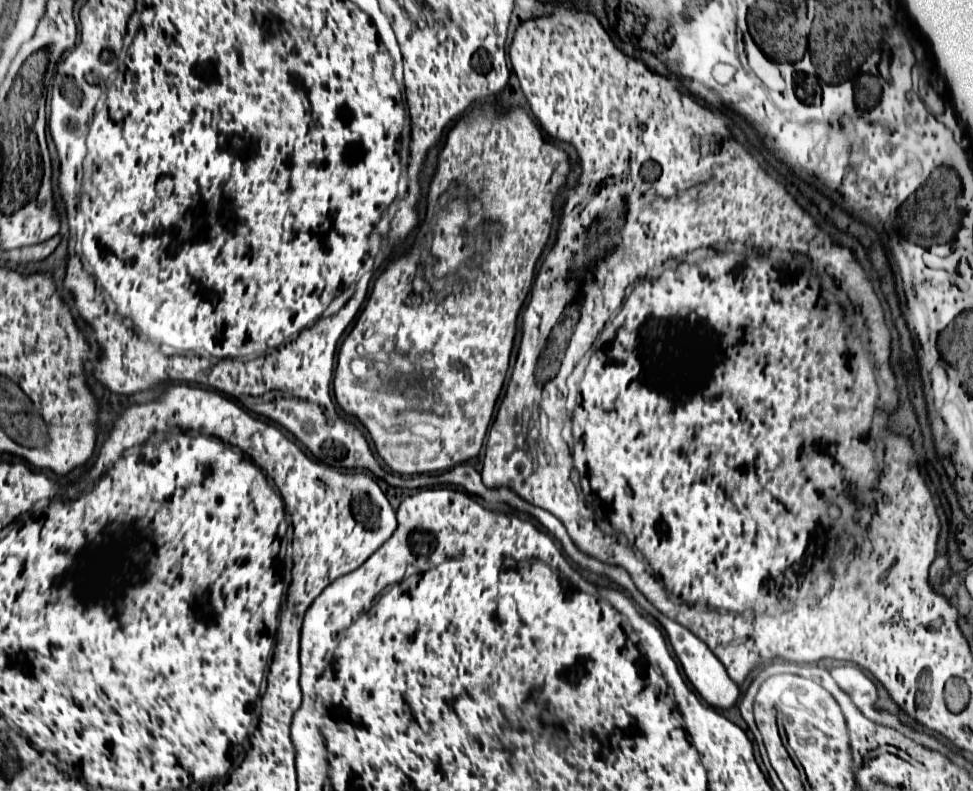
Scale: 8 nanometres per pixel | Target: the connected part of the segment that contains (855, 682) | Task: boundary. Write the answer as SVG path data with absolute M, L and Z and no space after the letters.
M851 665L835 667L835 669L831 669L831 675L839 683L839 687L853 697L855 705L869 719L873 719L875 723L887 725L887 727L895 727L895 729L899 729L899 731L905 733L907 727L903 725L903 721L897 715L893 715L891 711L881 711L881 709L875 707L875 703L879 701L877 685L859 667L851 667Z

